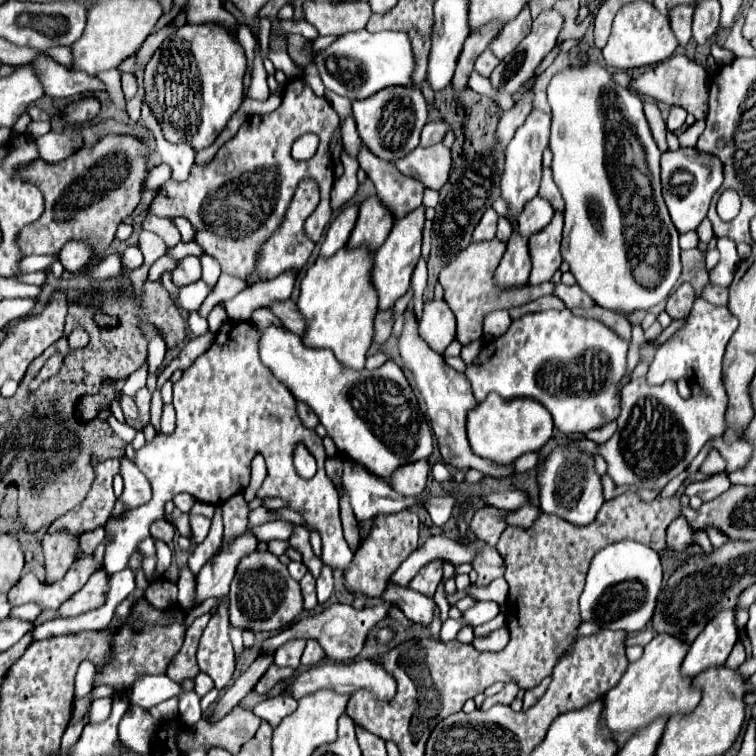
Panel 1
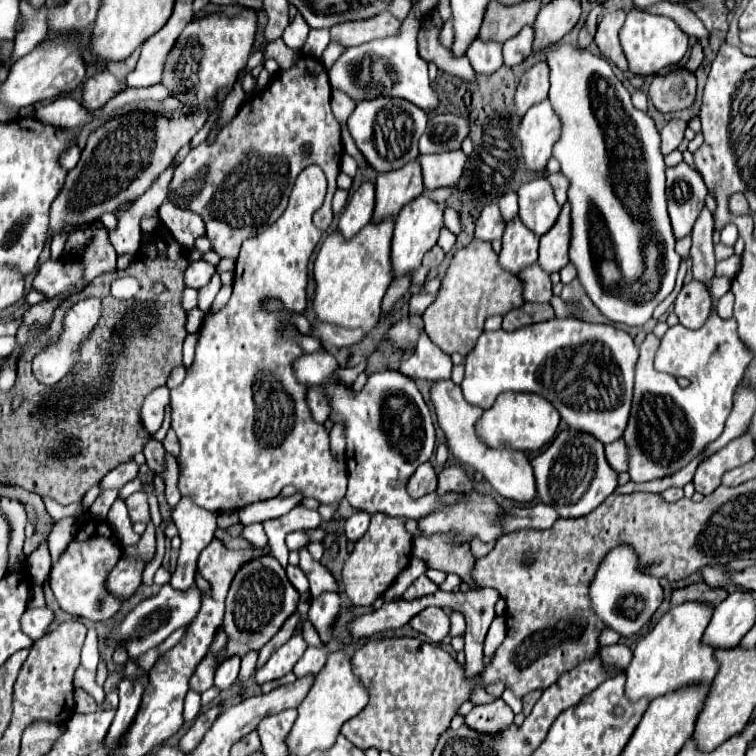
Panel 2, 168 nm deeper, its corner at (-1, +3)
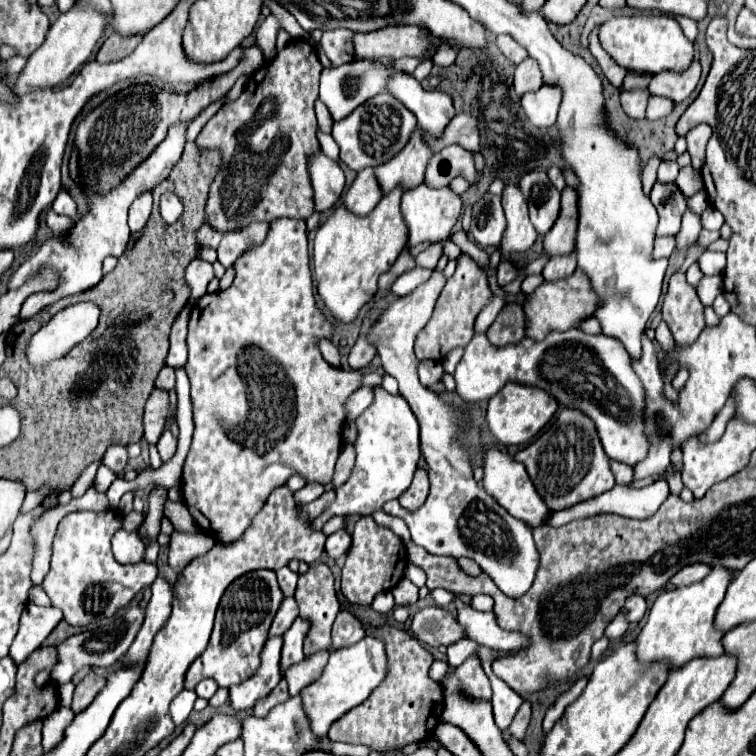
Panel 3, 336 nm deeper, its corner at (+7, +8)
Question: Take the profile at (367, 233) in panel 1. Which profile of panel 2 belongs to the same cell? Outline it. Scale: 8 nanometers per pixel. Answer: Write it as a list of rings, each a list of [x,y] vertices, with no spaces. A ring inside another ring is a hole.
[[[416,161],[390,173],[378,173],[372,221],[378,223],[386,217],[396,217],[406,203],[422,193],[422,189],[424,185],[420,177],[420,165],[416,165]]]

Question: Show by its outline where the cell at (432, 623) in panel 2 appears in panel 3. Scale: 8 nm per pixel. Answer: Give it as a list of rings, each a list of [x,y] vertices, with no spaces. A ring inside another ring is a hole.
[[[436,606],[418,610],[414,614],[412,632],[418,640],[422,640],[434,648],[450,646],[450,644],[466,638],[466,632],[458,624],[458,620],[452,618],[452,614],[448,610],[436,608]]]

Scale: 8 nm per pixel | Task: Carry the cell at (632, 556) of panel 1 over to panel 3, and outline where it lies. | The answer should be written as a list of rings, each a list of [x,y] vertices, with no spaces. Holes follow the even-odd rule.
[[[630,596],[622,608],[628,622],[640,622],[646,614],[646,600],[642,596]]]

